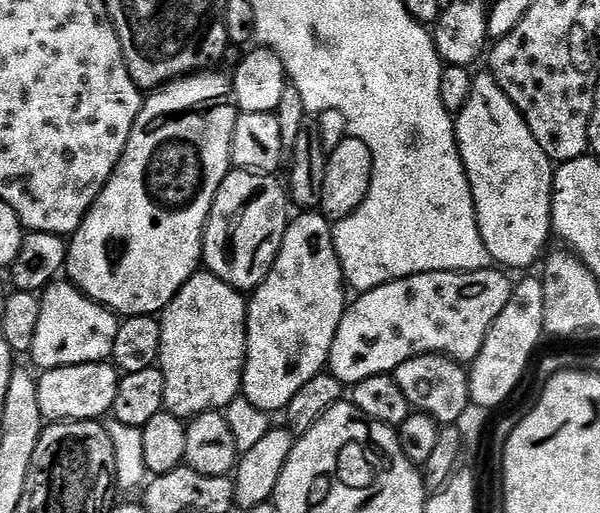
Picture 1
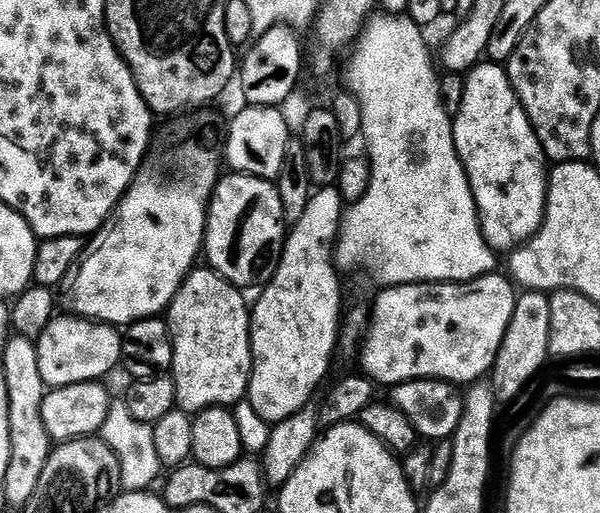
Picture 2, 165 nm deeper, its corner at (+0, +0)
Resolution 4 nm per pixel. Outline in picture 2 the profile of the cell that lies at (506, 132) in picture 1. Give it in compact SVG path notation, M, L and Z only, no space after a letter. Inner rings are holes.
M481 62L467 73L462 106L454 114L452 129L458 158L466 170L470 190L474 194L476 212L480 215L480 229L484 240L500 254L509 253L520 245L527 244L535 236L544 220L550 168L546 163L542 146L538 142L538 134L534 134L530 118L518 94L514 94L511 82L508 81L507 71L499 63Z

